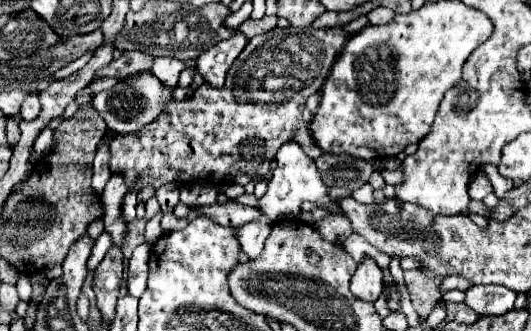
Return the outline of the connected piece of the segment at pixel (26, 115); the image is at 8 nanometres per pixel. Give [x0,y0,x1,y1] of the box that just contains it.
[20,94,40,120]

